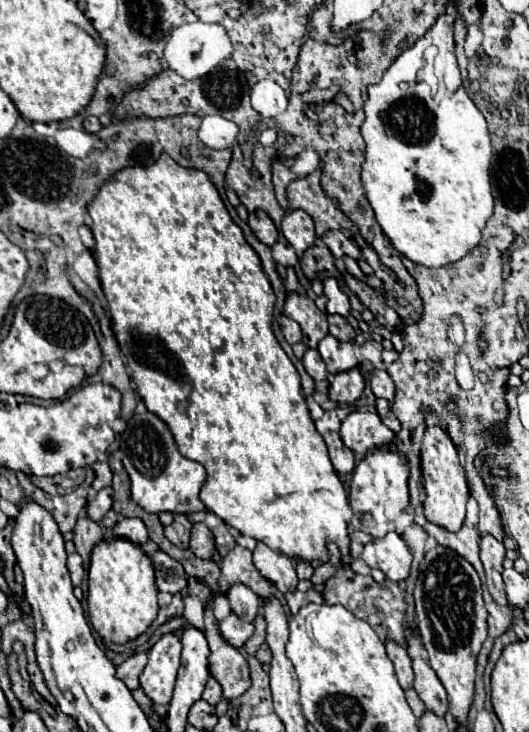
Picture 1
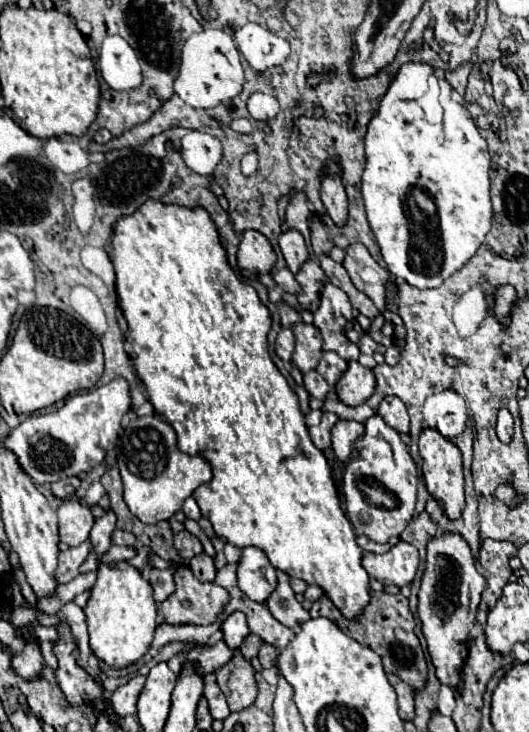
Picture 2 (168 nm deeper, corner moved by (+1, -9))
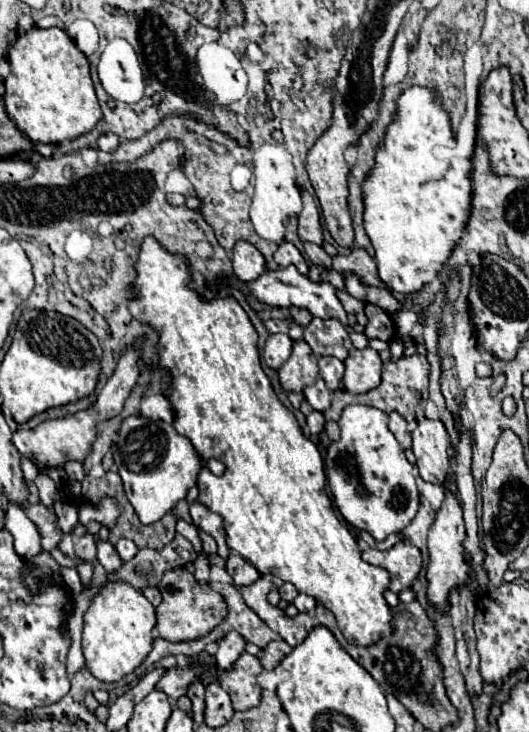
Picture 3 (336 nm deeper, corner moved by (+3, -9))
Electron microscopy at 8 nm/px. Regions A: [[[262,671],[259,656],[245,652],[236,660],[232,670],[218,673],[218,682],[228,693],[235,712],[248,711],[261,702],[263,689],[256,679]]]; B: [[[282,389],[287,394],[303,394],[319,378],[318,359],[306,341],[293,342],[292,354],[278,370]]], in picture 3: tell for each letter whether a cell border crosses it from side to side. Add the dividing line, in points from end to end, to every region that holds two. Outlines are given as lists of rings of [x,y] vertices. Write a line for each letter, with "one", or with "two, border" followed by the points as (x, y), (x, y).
A: one
B: one

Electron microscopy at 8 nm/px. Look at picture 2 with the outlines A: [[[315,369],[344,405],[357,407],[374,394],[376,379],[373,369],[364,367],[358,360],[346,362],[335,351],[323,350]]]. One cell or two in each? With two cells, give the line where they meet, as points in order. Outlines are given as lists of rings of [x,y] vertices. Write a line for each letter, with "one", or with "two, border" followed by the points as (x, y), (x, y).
A: two, border (348, 362), (347, 368), (332, 387)

